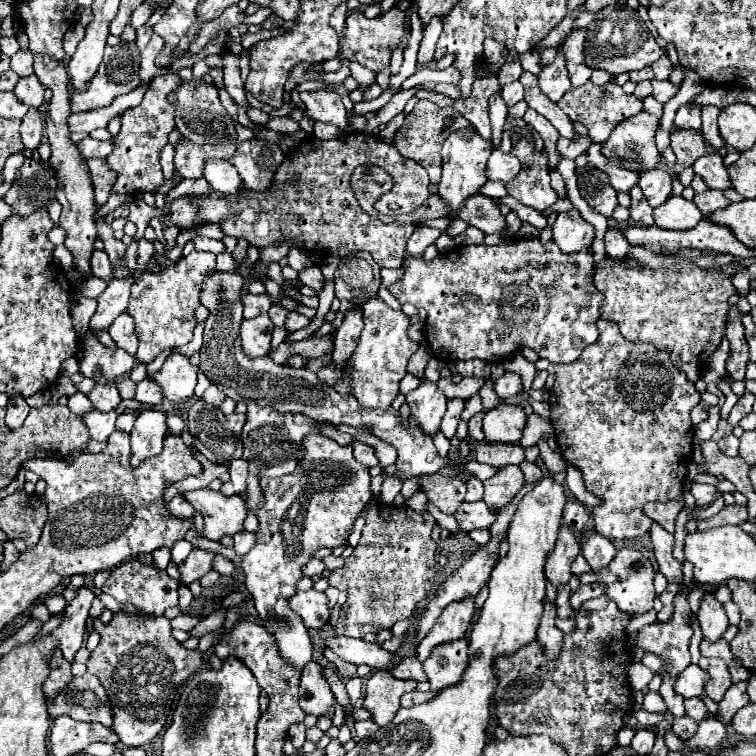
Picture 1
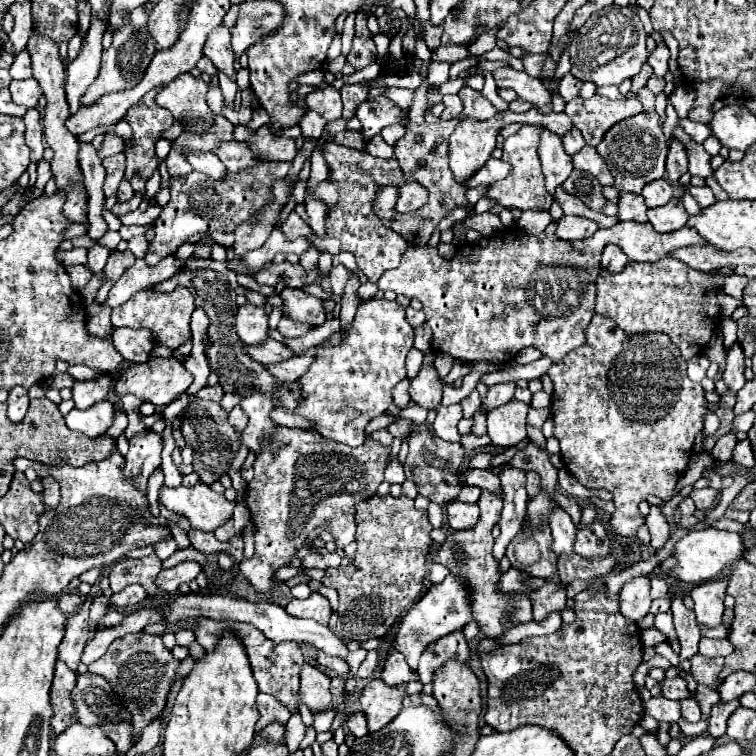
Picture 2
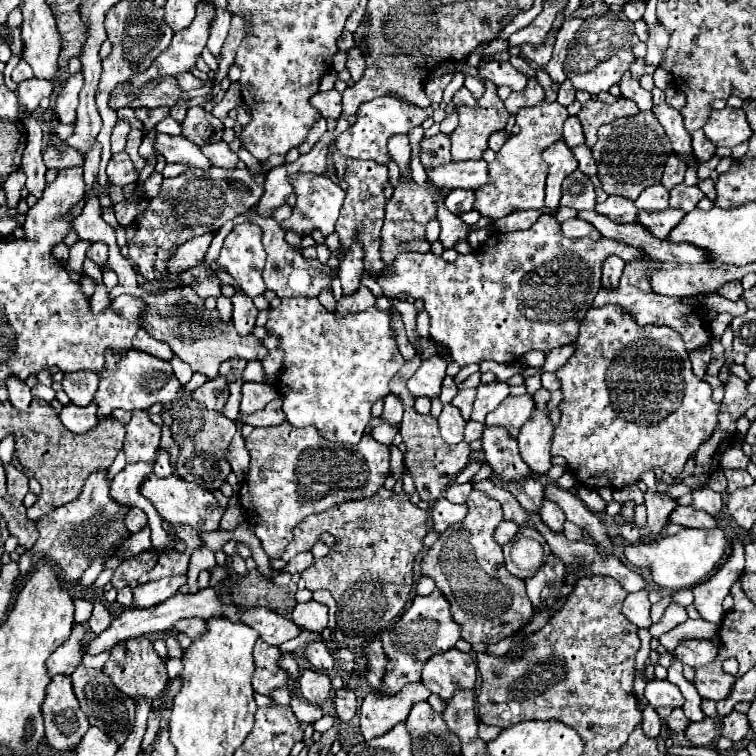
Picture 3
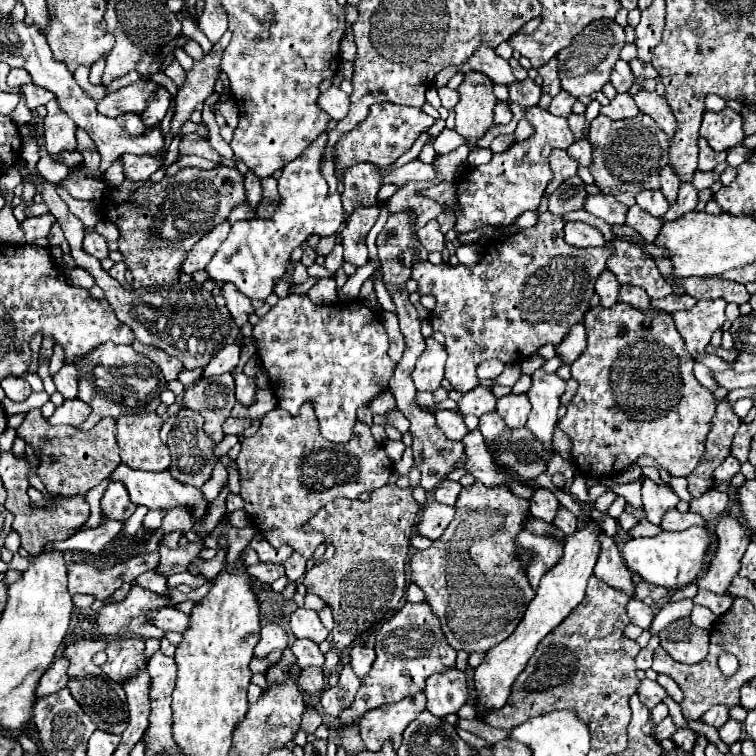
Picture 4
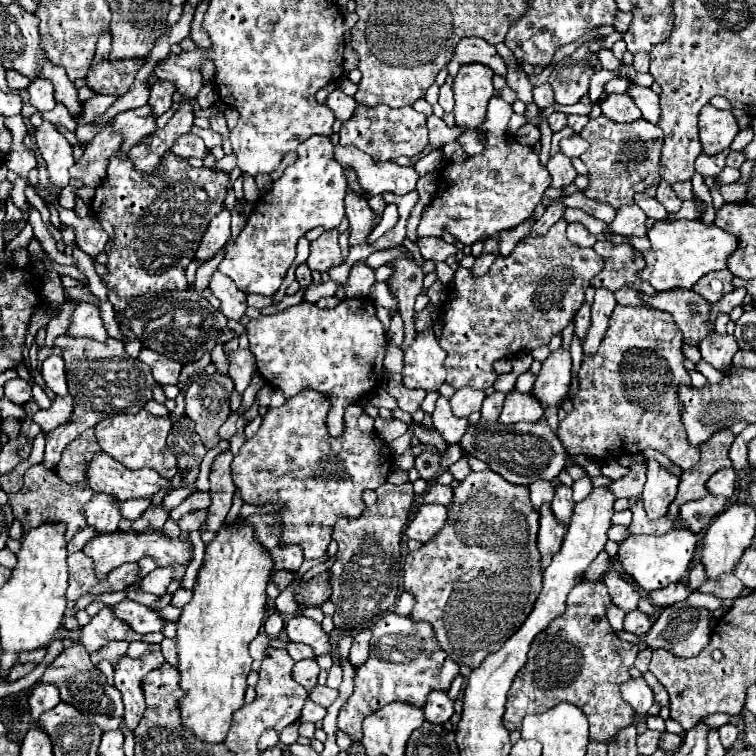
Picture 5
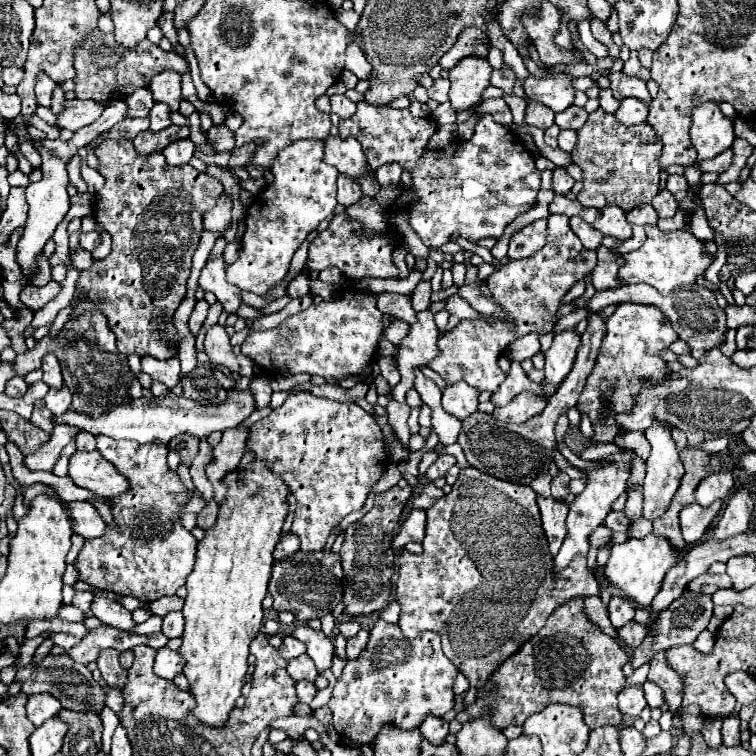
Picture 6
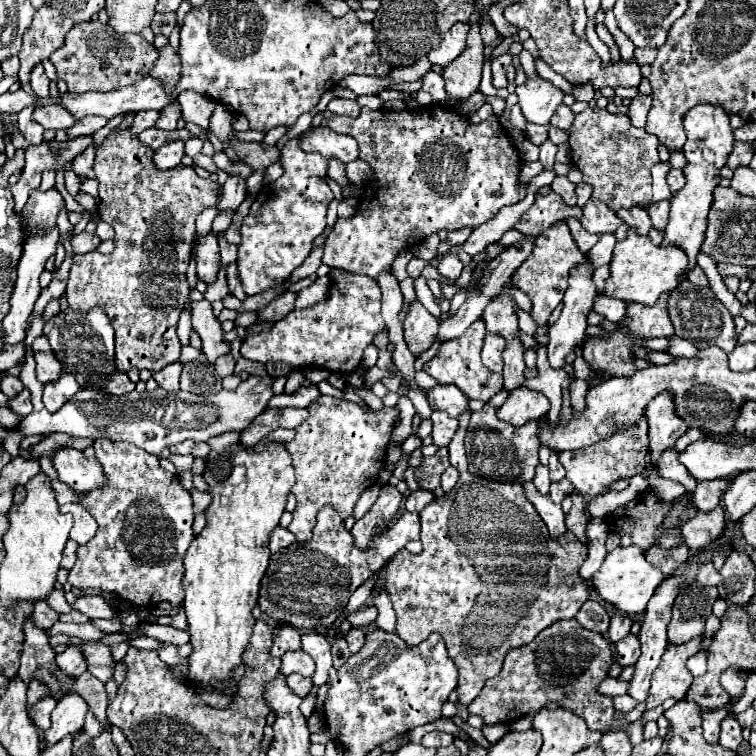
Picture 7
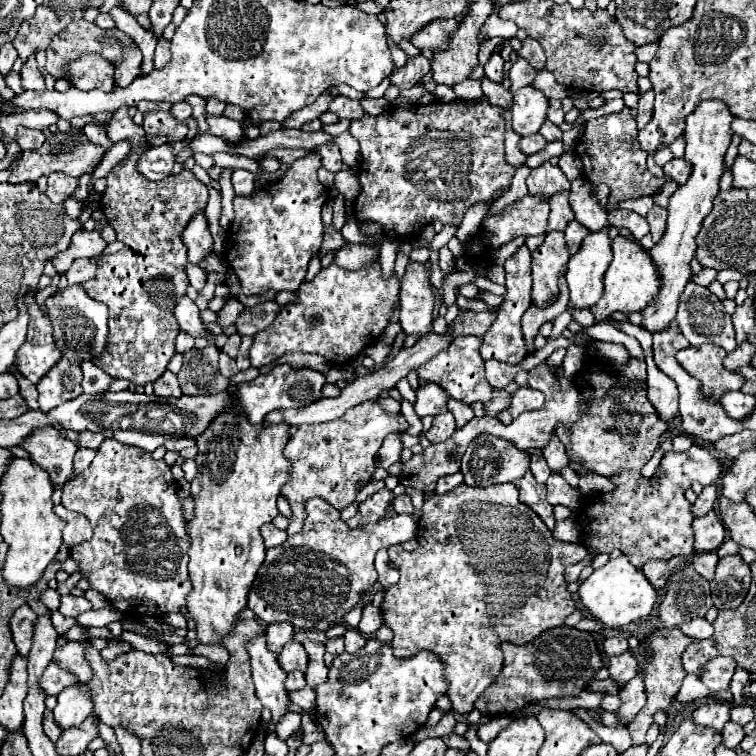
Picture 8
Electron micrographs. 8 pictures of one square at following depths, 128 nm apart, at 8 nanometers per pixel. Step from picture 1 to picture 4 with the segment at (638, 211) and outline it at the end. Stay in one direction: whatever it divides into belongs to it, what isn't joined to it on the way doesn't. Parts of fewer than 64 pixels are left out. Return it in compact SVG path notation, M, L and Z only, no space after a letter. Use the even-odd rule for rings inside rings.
M588 194L586 202L584 202L584 210L590 212L592 216L602 218L610 226L614 226L614 224L624 224L624 212L628 208L624 204L620 204L618 200L614 200L612 196L606 196L606 194L590 196Z

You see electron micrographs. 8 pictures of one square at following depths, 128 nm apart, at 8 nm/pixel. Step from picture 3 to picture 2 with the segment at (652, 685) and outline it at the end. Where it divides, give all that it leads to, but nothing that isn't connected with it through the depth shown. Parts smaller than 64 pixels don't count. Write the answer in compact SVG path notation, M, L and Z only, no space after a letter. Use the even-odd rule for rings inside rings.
M678 676L672 678L672 680L664 678L660 692L668 700L682 700L682 698L688 698L688 694L690 694L688 688L686 688L686 682L682 678L678 678Z

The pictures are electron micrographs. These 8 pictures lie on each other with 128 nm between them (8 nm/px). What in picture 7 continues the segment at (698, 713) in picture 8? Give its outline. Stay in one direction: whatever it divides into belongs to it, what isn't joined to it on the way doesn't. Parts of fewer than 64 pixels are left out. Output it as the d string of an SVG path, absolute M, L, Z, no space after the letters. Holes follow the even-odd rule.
M716 708L716 710L702 710L702 728L704 728L704 738L712 744L718 742L720 734L720 724L728 716L726 708Z

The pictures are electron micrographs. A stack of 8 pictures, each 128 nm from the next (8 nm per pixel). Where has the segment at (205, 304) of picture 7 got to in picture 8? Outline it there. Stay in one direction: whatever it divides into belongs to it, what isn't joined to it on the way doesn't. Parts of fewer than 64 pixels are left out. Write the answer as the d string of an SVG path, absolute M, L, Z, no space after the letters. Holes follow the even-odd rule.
M182 296L178 300L178 304L174 306L174 318L176 318L182 332L186 332L186 334L190 334L194 338L206 338L208 342L214 344L214 336L204 332L204 324L200 320L198 306L188 296Z

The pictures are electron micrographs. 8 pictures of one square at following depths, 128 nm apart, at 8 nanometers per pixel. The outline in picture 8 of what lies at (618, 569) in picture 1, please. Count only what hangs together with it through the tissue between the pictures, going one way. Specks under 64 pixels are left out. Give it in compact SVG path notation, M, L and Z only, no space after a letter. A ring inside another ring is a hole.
M624 652L624 656L614 656L608 660L608 672L616 686L622 688L636 676L636 658L630 652Z

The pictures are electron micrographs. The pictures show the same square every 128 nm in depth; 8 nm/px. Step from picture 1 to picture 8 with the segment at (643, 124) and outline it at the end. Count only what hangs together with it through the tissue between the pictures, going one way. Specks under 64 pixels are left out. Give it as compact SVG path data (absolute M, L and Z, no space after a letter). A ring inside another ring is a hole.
M628 108L618 114L608 114L596 120L588 120L584 126L584 134L576 146L576 154L582 160L582 170L588 180L594 184L606 184L610 188L610 202L608 210L614 210L618 202L642 196L654 196L668 176L658 178L648 172L646 168L646 152L640 150L638 144L638 128L636 120Z

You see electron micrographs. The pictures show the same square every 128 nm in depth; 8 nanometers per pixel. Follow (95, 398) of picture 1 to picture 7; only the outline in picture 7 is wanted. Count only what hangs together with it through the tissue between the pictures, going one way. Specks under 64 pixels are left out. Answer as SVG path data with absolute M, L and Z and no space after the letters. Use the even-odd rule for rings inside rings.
M44 334L32 342L32 352L34 352L34 360L36 360L38 382L48 384L48 382L56 380L56 376L60 376L60 372L62 372L62 364L56 360L56 356L48 344L48 338Z

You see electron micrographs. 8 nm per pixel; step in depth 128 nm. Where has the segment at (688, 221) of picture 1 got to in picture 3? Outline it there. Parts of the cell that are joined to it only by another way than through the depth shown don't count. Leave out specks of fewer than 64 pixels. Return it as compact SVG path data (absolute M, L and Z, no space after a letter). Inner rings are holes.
M638 210L636 218L638 222L648 228L648 232L654 236L654 238L660 238L664 240L668 236L668 232L682 220L684 212L680 210L664 210L664 212L644 212L644 210Z

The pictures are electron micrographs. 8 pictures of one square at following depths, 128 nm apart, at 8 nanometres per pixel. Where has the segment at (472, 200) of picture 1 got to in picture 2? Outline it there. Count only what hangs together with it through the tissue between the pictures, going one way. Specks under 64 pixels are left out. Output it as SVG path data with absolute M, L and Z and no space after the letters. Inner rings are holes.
M440 120L436 124L424 122L422 126L406 124L406 136L396 144L396 160L404 172L404 178L414 180L420 186L424 186L428 190L428 202L410 214L398 214L394 210L396 200L398 200L398 186L388 186L388 188L380 190L380 196L376 198L374 208L376 208L376 214L380 216L380 220L384 222L384 226L394 230L402 238L406 238L410 246L426 246L430 240L430 234L434 232L438 222L454 206L464 204L466 188L458 186L458 182L454 180L452 170L448 166L448 138L450 138L450 134L458 122L460 120L448 120L448 122Z

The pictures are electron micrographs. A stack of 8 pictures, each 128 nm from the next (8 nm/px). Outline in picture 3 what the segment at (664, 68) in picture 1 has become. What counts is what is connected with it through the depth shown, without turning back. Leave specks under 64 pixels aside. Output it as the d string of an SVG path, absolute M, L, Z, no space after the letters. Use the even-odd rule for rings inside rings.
M658 24L656 28L648 28L648 42L646 42L648 52L644 56L646 64L654 64L654 66L660 64L666 48L668 48L668 38L670 38L670 34L666 32L666 28L662 24Z

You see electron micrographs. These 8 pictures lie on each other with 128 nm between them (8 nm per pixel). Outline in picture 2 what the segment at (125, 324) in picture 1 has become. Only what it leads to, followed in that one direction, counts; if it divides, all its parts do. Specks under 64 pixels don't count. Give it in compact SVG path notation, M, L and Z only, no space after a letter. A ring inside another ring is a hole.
M116 328L112 338L116 350L120 350L128 362L146 360L156 346L156 336L144 328Z

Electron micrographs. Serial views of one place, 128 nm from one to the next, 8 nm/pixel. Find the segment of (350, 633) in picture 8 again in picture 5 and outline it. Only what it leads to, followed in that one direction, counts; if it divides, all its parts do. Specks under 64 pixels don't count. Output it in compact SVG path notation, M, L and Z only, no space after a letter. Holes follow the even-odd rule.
M362 630L356 638L354 644L350 648L350 662L352 666L360 666L364 664L364 660L368 658L368 642L370 642L370 630Z

